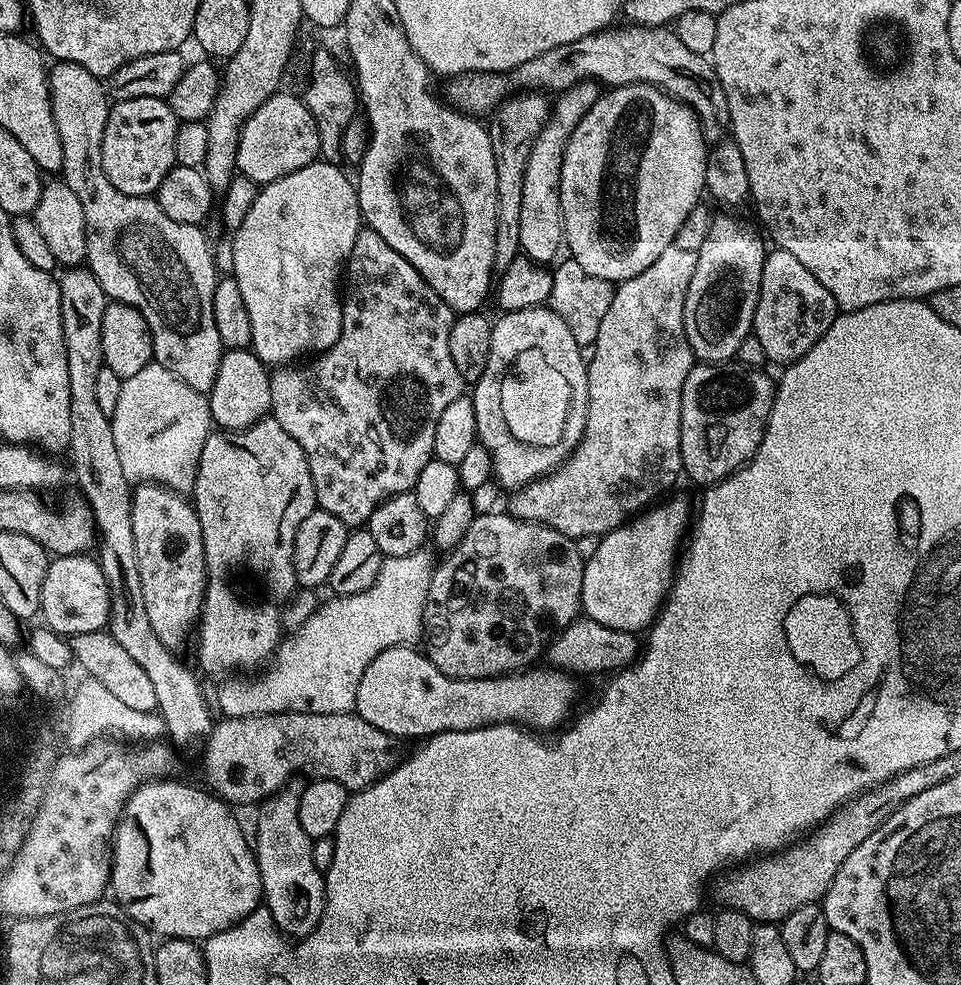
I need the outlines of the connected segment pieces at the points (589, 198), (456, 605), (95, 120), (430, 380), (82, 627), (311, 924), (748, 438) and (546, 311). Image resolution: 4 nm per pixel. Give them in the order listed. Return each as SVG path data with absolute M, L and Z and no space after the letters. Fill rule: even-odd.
M622 84L605 91L598 98L598 102L594 102L594 106L590 106L590 110L582 118L582 122L578 122L574 134L568 139L566 154L562 162L560 205L564 215L564 244L572 251L569 252L571 259L576 260L578 266L582 266L582 270L586 270L586 274L594 274L594 278L606 278L613 282L619 282L642 274L642 270L646 270L646 266L650 266L650 262L656 261L658 254L662 254L662 250L666 250L676 242L676 235L682 227L683 220L686 219L686 214L690 214L690 210L694 210L694 206L701 203L706 192L704 179L708 165L708 150L709 145L706 143L699 117L687 104L669 95L663 88L657 87L655 84Z
M493 510L477 515L473 520L470 530L458 542L458 546L447 553L448 556L440 565L435 565L431 573L432 582L428 587L428 600L424 603L424 630L422 644L426 649L428 660L438 670L442 670L444 676L450 678L466 678L467 680L485 680L491 676L502 676L527 669L540 656L540 651L547 649L552 641L560 635L564 629L572 625L572 621L581 615L582 605L582 574L584 573L585 557L578 554L575 539L558 530L554 530L545 524L529 524L526 520L517 520L511 514L499 516L499 511Z
M56 60L53 65L48 68L48 89L50 90L50 102L54 114L54 126L58 126L58 138L62 138L62 178L68 183L70 190L74 190L74 194L78 194L78 202L82 202L82 214L86 214L86 250L88 251L86 266L98 278L104 295L108 297L109 301L134 306L142 314L142 318L146 318L152 335L153 361L166 366L166 370L170 370L170 374L174 374L182 382L186 382L186 386L190 386L190 390L207 394L212 391L214 378L218 378L222 345L218 338L218 326L214 326L214 302L212 301L218 273L216 273L216 268L212 262L212 254L208 250L208 242L202 232L204 230L198 224L183 224L182 222L174 222L174 218L166 218L166 214L152 196L122 194L122 190L118 190L114 186L114 182L110 182L110 178L106 178L106 170L102 170L102 150L100 149L110 107L110 97L106 91L105 81L101 77L90 74L90 70L86 70L69 60Z
M367 226L361 227L360 233L354 238L354 248L351 256L346 261L346 283L342 288L342 303L340 306L342 312L342 326L340 327L340 336L333 342L329 348L325 348L323 352L313 355L309 364L300 364L304 362L288 362L283 366L276 366L271 369L270 380L270 402L272 403L271 419L278 422L278 426L282 426L282 430L286 430L286 434L290 434L290 438L294 438L294 442L298 442L298 446L302 446L302 454L306 456L306 462L310 468L310 478L314 484L314 494L316 495L316 503L319 511L329 512L338 518L343 524L349 526L367 525L368 519L374 514L374 510L379 504L383 504L392 496L398 495L400 492L410 492L414 485L418 482L418 474L422 474L422 466L426 466L428 460L433 459L432 447L434 446L434 426L438 426L438 418L442 418L442 410L446 410L446 406L450 406L450 402L454 402L454 398L465 395L466 385L462 374L458 374L458 369L454 366L454 358L450 358L450 330L454 313L452 307L446 302L442 302L442 298L438 298L438 294L434 294L434 290L422 278L422 274L418 274L418 270L414 270L414 266L410 266L410 262L406 262L406 258L402 258L402 254L398 254L398 250L394 250L394 246L390 246L390 242L386 242L386 238L382 238L373 228Z
M88 554L55 557L42 582L39 615L44 616L47 627L65 638L107 629L112 614L112 591L99 563L90 557Z
M292 778L279 791L259 801L260 817L256 820L256 840L254 836L254 851L264 891L263 903L270 910L280 931L296 938L303 938L312 932L320 921L321 914L324 913L324 872L318 866L314 866L312 853L314 841L306 834L306 830L302 830L302 822L298 822L301 787L301 781Z
M696 362L682 386L680 463L683 475L703 486L719 484L745 467L764 437L777 385L760 366Z
M547 306L538 308L518 308L513 312L504 312L500 317L495 317L492 325L492 337L490 338L490 358L486 358L486 370L482 370L482 378L471 389L472 405L476 415L476 435L479 443L487 446L492 453L492 464L494 476L501 485L516 484L512 486L522 486L529 480L551 471L555 465L561 463L563 456L575 447L580 440L586 426L586 406L588 405L588 365L585 353L574 342L574 334L570 334L570 329L566 327L566 322L558 318L552 309ZM508 436L512 440L517 440L521 448L508 448Z

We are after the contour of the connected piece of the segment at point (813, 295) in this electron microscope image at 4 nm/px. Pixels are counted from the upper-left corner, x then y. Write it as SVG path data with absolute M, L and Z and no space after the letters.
M776 248L764 257L762 266L762 286L758 294L758 306L754 310L752 332L762 342L765 361L787 366L802 358L812 349L814 342L830 330L835 322L838 309L834 294L786 250Z

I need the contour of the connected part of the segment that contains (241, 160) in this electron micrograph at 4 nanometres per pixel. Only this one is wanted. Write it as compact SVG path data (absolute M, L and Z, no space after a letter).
M281 90L271 96L244 124L240 131L236 167L239 175L250 178L256 185L263 186L302 170L302 166L317 163L320 156L318 126L299 95L291 96Z

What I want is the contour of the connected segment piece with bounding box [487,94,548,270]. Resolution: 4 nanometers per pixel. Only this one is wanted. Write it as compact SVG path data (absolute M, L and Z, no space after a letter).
M520 94L510 98L496 109L487 125L490 146L494 150L494 170L498 170L493 265L500 270L508 268L510 262L514 262L514 258L521 255L522 178L526 172L526 158L530 156L532 143L536 140L546 116L548 104L546 100L544 102L544 98L540 94Z

